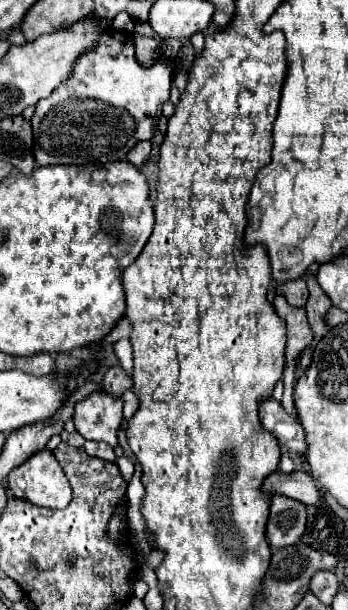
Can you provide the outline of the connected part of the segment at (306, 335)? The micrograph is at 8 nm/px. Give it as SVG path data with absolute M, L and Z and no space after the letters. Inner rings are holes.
M277 294L277 298L273 300L273 306L277 310L277 314L285 320L287 324L287 348L285 348L285 374L283 374L283 384L285 384L285 392L283 392L283 408L295 416L295 408L293 408L293 384L295 384L295 368L299 362L299 356L303 354L303 350L313 342L313 332L311 326L307 322L305 316L305 308L293 308L287 304L287 300L283 296Z

